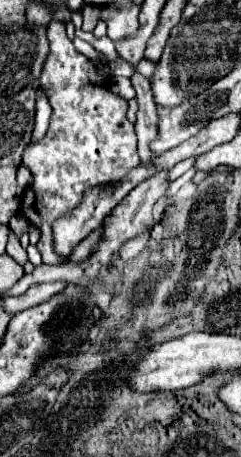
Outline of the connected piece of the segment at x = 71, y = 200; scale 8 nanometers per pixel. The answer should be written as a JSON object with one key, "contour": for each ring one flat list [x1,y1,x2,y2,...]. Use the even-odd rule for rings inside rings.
{"contour":[[50,21,46,27,50,53,44,61,40,75,40,89,48,97,54,113,46,137,28,147,22,155,22,165,32,173,32,185,22,193,20,215,40,231,40,241,36,243,42,261,48,265,82,263,100,243,104,225,94,229,86,239,82,239,70,255,60,255,54,251,52,223,58,217,70,215,84,197,88,187,114,185,140,165,136,153,136,131,134,123,128,121,128,101,110,91,108,75,100,71,86,55,78,53,66,35,66,25,62,21]]}

